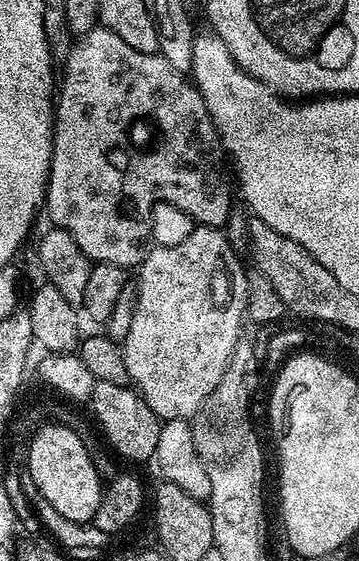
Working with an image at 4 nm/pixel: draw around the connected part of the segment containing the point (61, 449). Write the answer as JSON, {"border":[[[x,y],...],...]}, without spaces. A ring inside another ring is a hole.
{"border":[[[42,424],[28,438],[27,448],[27,468],[39,489],[39,495],[47,499],[64,519],[92,522],[101,505],[103,477],[94,465],[94,454],[84,446],[83,439],[63,424]]]}

